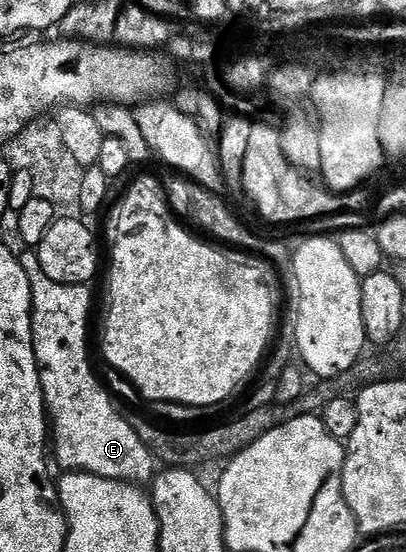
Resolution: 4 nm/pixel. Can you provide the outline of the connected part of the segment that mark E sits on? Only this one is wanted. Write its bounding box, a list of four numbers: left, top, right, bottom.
[19,249,157,485]

